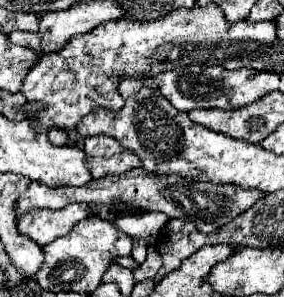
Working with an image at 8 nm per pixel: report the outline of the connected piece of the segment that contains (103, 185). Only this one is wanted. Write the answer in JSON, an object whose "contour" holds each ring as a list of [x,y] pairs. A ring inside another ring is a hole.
{"contour":[[[142,167],[126,171],[122,175],[102,177],[90,181],[86,187],[46,187],[42,183],[30,183],[26,195],[18,199],[16,215],[22,215],[30,209],[62,209],[70,203],[112,203],[116,199],[126,201],[130,205],[142,207],[144,211],[160,211],[166,213],[170,219],[190,219],[198,231],[212,233],[218,227],[234,221],[238,215],[248,211],[258,199],[266,197],[264,191],[258,189],[244,189],[236,187],[234,183],[200,183],[194,179],[186,179],[182,175],[152,175]]]}

